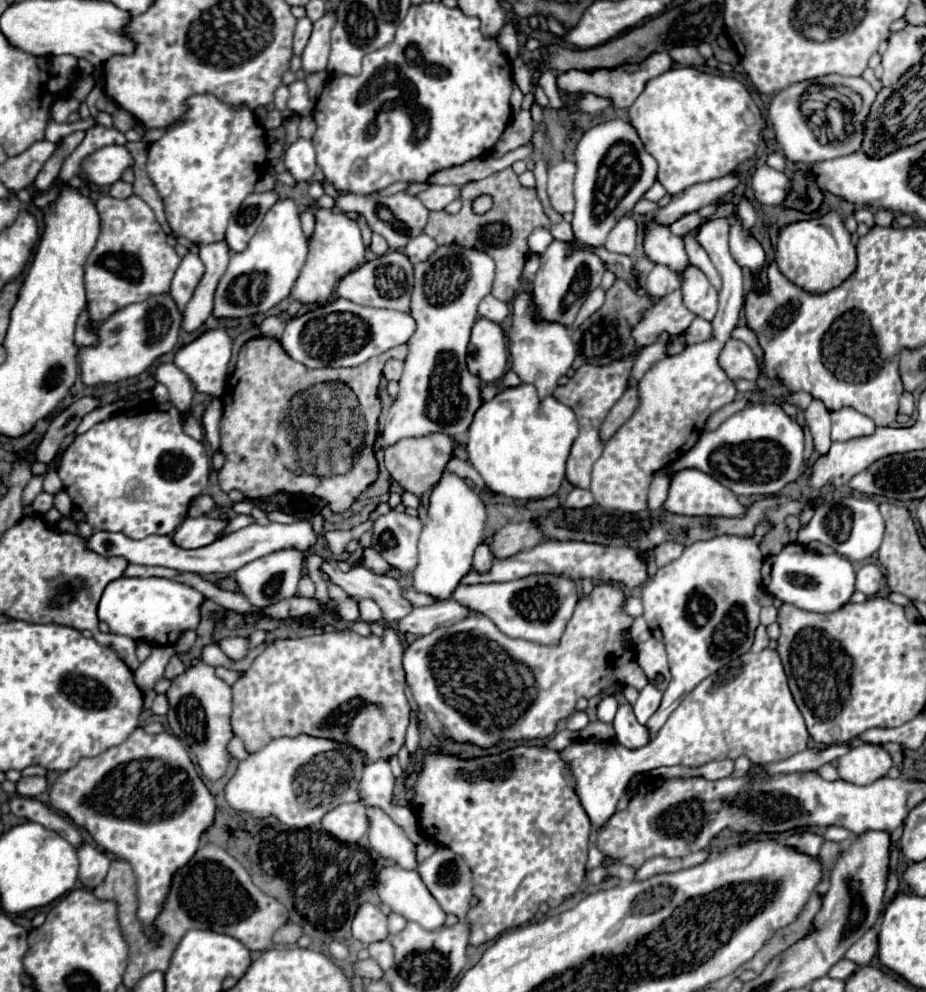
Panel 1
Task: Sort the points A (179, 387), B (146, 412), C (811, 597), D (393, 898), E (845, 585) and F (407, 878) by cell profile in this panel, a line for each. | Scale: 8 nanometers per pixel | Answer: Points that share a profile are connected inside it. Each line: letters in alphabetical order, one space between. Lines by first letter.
A
B
C E
D F

